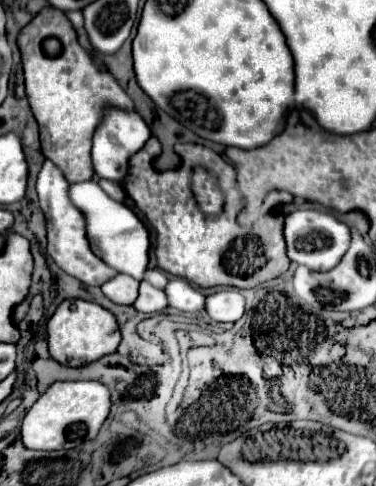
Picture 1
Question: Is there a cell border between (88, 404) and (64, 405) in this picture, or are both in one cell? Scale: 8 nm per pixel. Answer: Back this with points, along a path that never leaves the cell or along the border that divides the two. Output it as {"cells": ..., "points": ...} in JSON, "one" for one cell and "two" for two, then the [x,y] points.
{"cells":"one","points":[[82,402]]}

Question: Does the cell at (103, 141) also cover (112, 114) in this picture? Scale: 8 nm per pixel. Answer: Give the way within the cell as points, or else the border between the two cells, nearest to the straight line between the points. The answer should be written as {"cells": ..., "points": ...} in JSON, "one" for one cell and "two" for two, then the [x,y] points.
{"cells":"one","points":[[103,140]]}

